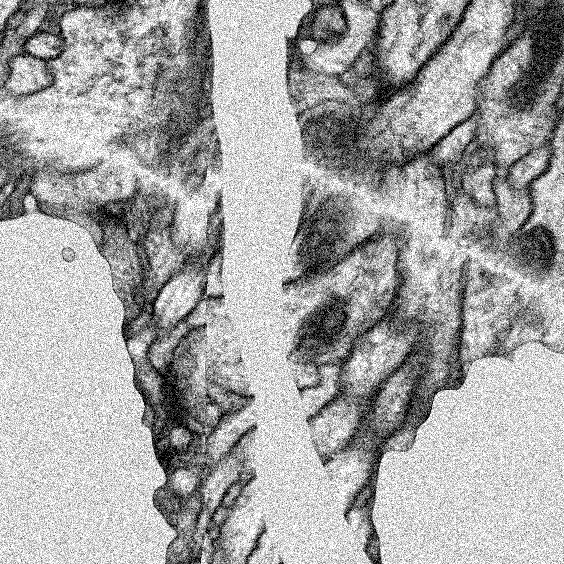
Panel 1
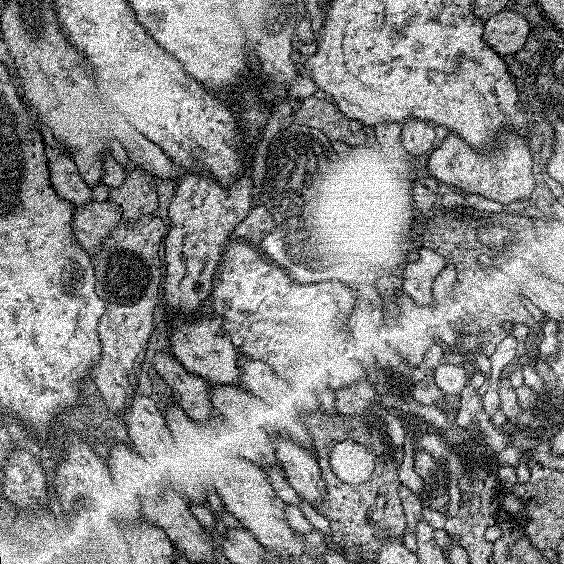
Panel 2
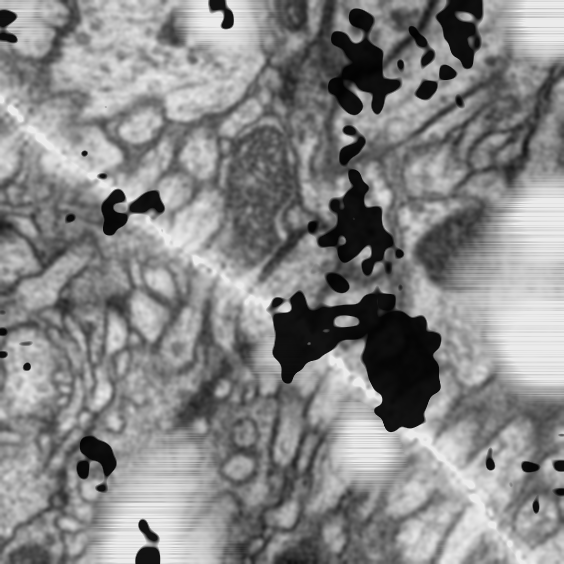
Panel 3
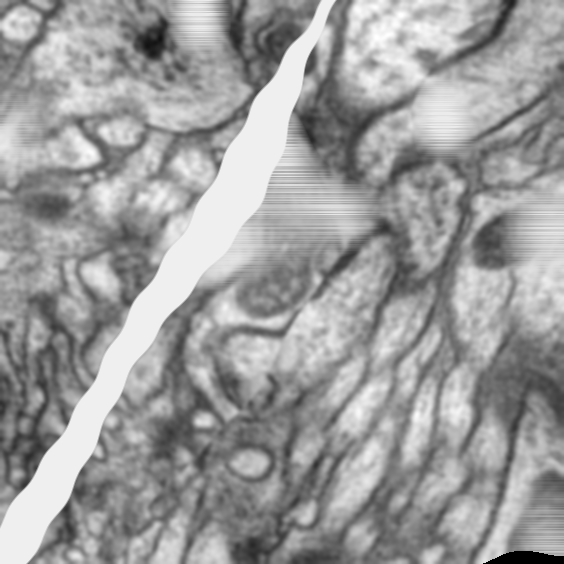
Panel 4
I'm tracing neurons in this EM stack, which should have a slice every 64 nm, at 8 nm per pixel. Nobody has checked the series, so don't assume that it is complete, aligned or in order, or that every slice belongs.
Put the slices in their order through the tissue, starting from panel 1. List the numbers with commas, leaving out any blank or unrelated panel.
1, 2, 4, 3

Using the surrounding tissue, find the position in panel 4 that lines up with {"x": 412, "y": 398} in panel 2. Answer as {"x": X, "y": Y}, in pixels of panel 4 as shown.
{"x": 151, "y": 441}

